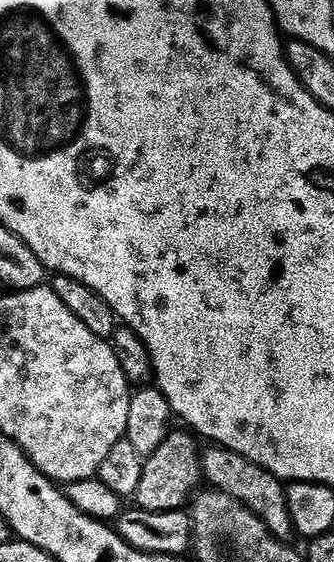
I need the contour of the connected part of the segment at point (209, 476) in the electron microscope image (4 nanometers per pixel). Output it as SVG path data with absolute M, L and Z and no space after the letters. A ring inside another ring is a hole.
M214 443L206 446L208 449L201 454L202 480L211 484L208 485L212 490L229 495L233 499L237 499L237 503L241 503L245 507L249 507L249 511L253 511L253 515L257 515L257 519L261 519L261 523L265 523L265 527L274 535L278 541L290 542L295 533L293 527L293 519L289 515L289 503L287 502L287 491L284 482L278 477L274 477L268 469L263 469L257 463L253 463L249 459L245 459L240 453L233 452L232 449L224 449L222 445Z

